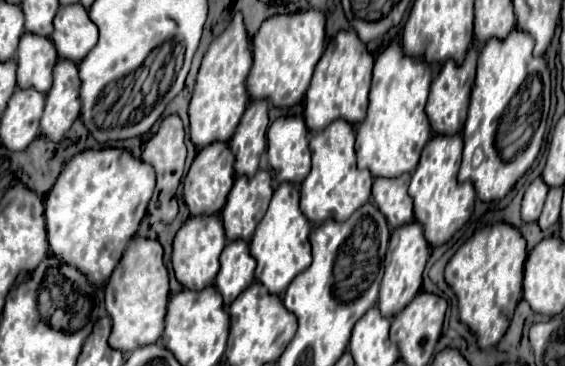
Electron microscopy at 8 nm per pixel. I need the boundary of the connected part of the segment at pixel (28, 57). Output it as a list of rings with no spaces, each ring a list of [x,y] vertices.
[[[29,32],[23,34],[17,48],[17,88],[33,88],[47,94],[55,64],[57,50],[49,38]]]

